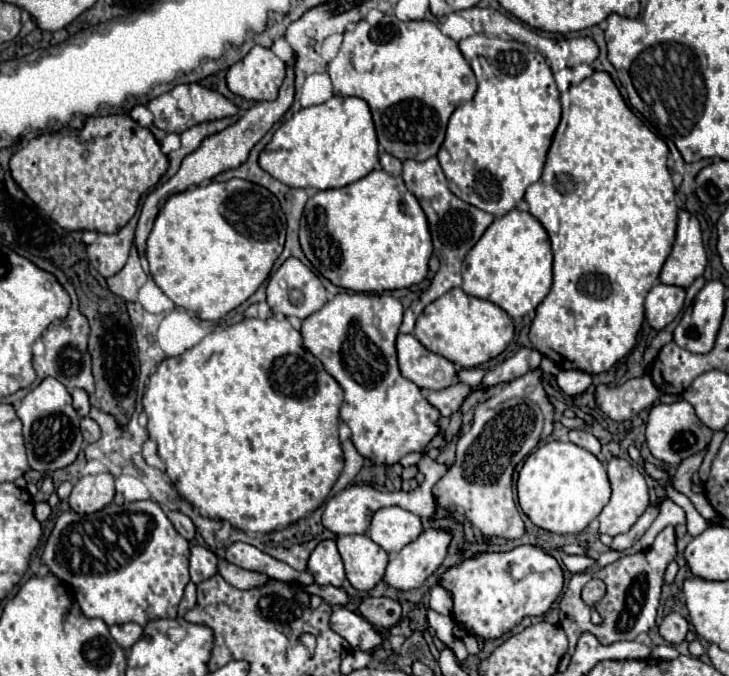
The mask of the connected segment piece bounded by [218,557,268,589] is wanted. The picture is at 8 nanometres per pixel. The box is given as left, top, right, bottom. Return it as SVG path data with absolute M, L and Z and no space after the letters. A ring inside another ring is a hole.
M218 557L218 573L234 587L238 589L252 589L258 585L264 585L268 581L268 577L264 573L254 573L254 571L246 571L240 569L232 563L228 563L224 557Z

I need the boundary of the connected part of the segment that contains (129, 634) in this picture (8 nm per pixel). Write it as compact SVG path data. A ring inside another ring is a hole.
M136 623L112 625L112 627L110 627L110 633L112 633L112 637L116 639L116 643L118 643L124 651L128 651L128 649L140 639L140 635L142 635L142 627L136 625Z

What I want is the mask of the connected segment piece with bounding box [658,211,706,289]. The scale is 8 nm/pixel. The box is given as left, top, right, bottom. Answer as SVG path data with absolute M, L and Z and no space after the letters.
M688 211L678 213L678 231L670 257L666 259L660 279L664 285L680 285L688 289L696 277L704 273L706 251L702 245L700 225Z

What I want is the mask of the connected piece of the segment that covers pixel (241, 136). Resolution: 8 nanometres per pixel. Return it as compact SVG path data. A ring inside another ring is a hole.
M294 59L288 63L286 79L284 79L284 83L282 83L282 87L280 87L280 95L278 95L276 101L256 103L256 105L250 107L234 125L226 127L224 131L220 131L220 133L216 133L216 135L212 135L212 137L206 137L206 139L202 141L200 149L196 149L194 153L190 153L190 155L182 161L178 173L176 173L172 179L168 179L164 185L160 185L160 187L156 187L152 193L148 193L148 197L144 199L142 211L140 211L140 219L138 219L138 225L136 225L136 239L134 239L140 257L144 257L146 239L148 239L148 235L150 235L150 229L152 229L152 225L154 225L154 219L156 219L158 211L162 209L162 205L166 203L166 199L168 199L170 195L180 193L180 191L186 191L188 187L200 185L202 181L212 179L212 177L216 177L216 175L222 173L222 171L236 169L238 165L242 165L242 163L248 159L250 149L252 149L252 147L266 135L266 131L288 111L288 107L290 107L292 101L294 101L294 73L292 73L292 65L294 65Z

